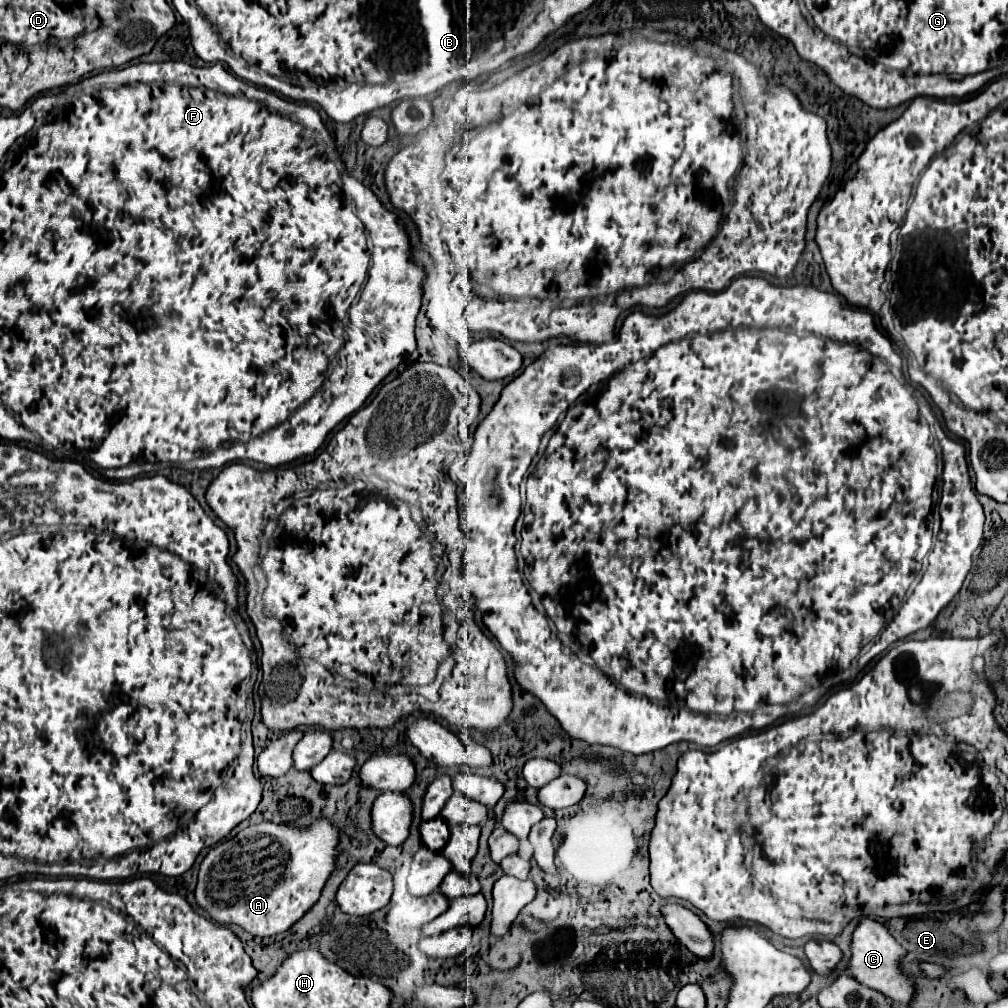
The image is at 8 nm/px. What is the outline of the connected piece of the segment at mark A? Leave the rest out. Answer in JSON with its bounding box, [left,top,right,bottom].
[196,816,340,936]

